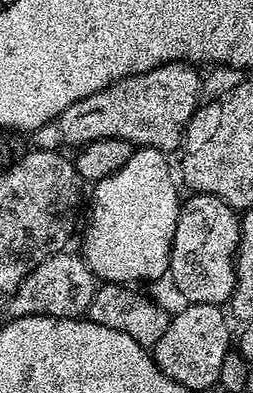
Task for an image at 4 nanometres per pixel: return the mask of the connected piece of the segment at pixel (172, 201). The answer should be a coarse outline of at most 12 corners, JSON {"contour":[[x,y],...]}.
{"contour":[[135,148],[93,186],[82,256],[101,282],[169,272],[181,196]]}

